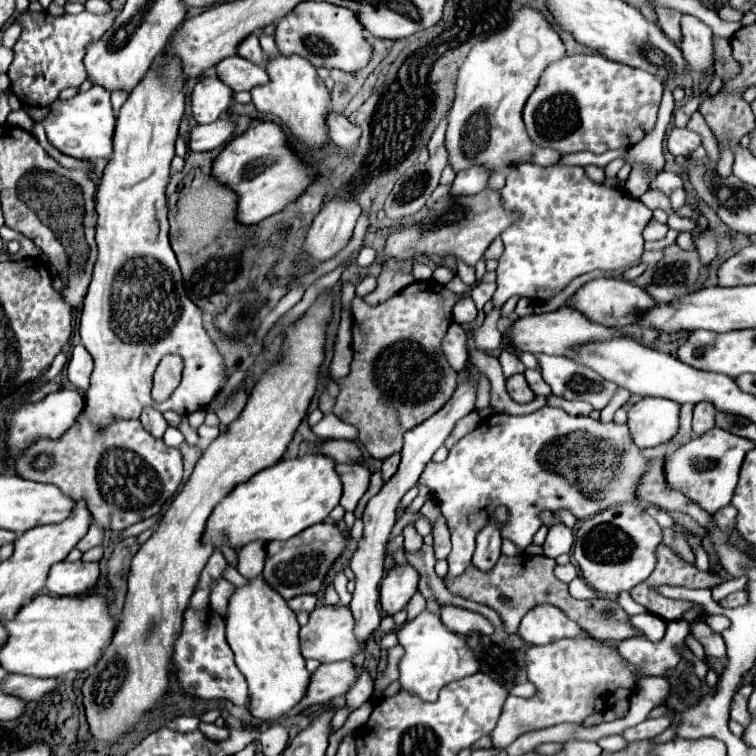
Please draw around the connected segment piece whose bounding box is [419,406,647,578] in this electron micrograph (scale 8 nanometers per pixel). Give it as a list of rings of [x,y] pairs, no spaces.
[[[543,406],[541,410],[537,410],[537,412],[533,412],[533,414],[527,414],[527,416],[493,414],[493,416],[485,418],[473,432],[469,432],[467,436],[463,436],[463,438],[449,450],[449,456],[445,458],[445,462],[441,462],[441,464],[429,462],[427,468],[425,468],[425,472],[421,474],[421,480],[419,480],[419,482],[425,484],[427,488],[431,488],[431,492],[435,494],[435,498],[437,498],[437,502],[439,502],[439,508],[441,508],[441,514],[447,518],[447,526],[449,526],[449,532],[451,532],[453,550],[451,550],[451,554],[449,554],[449,558],[447,558],[447,562],[449,562],[447,578],[459,576],[459,574],[467,568],[467,564],[471,564],[471,556],[473,556],[473,548],[475,548],[475,536],[477,536],[477,532],[479,532],[485,524],[493,522],[493,510],[495,510],[499,504],[507,506],[507,508],[509,508],[509,514],[511,514],[507,526],[497,524],[497,526],[501,528],[503,538],[509,538],[511,542],[517,544],[519,550],[525,550],[527,546],[531,546],[531,540],[533,540],[535,532],[539,530],[539,526],[541,526],[539,512],[543,512],[545,508],[549,508],[551,512],[555,512],[555,510],[559,510],[559,508],[569,508],[575,518],[589,518],[589,516],[593,516],[593,514],[597,514],[597,512],[601,512],[601,510],[605,510],[605,508],[609,508],[609,506],[613,506],[613,504],[617,504],[617,502],[633,500],[633,498],[635,498],[633,492],[635,492],[637,480],[641,478],[641,474],[643,474],[643,470],[645,470],[645,464],[647,464],[647,460],[639,454],[639,448],[633,444],[633,440],[631,440],[629,430],[627,430],[625,424],[623,424],[623,426],[617,426],[617,424],[613,424],[613,422],[601,424],[599,420],[593,420],[593,418],[589,418],[589,416],[569,416],[565,410],[561,410],[561,408],[551,408],[551,406]]]

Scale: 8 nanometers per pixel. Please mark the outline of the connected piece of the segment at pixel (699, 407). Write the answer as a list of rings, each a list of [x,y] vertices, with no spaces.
[[[699,402],[693,408],[693,432],[697,436],[705,434],[715,426],[715,406],[711,402]]]

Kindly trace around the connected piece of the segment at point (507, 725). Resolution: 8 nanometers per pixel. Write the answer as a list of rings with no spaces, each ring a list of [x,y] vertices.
[[[561,640],[561,642],[551,642],[545,646],[531,646],[525,654],[525,664],[527,664],[527,674],[529,680],[537,686],[537,696],[531,700],[521,700],[521,698],[509,698],[503,706],[501,718],[495,726],[495,730],[491,732],[491,740],[493,746],[497,748],[507,748],[515,738],[519,738],[525,732],[531,730],[543,730],[561,722],[573,722],[573,724],[583,724],[583,720],[595,712],[595,700],[601,698],[603,694],[617,690],[617,688],[625,688],[631,690],[635,686],[635,666],[631,666],[629,662],[625,662],[621,658],[621,654],[609,650],[613,642],[599,642],[599,640]]]

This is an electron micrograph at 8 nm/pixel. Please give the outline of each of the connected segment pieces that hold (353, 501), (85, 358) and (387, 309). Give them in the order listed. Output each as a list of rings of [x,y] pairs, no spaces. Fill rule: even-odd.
[[[337,464],[337,470],[343,480],[343,496],[341,506],[349,512],[355,510],[359,498],[365,494],[369,486],[371,470],[365,464]]]
[[[75,346],[73,352],[71,352],[71,360],[67,364],[67,376],[71,380],[71,384],[85,392],[89,388],[89,378],[91,378],[91,372],[93,372],[93,360],[91,360],[91,354],[85,350],[85,346]]]
[[[435,280],[413,282],[387,302],[369,306],[363,298],[355,296],[353,300],[353,362],[351,372],[339,380],[341,394],[333,406],[333,414],[355,426],[359,430],[359,442],[365,446],[369,456],[385,460],[397,454],[403,446],[403,434],[435,414],[451,396],[457,386],[457,372],[445,362],[439,344],[445,336],[447,326],[451,324],[451,308],[459,300],[457,294],[445,290]]]

